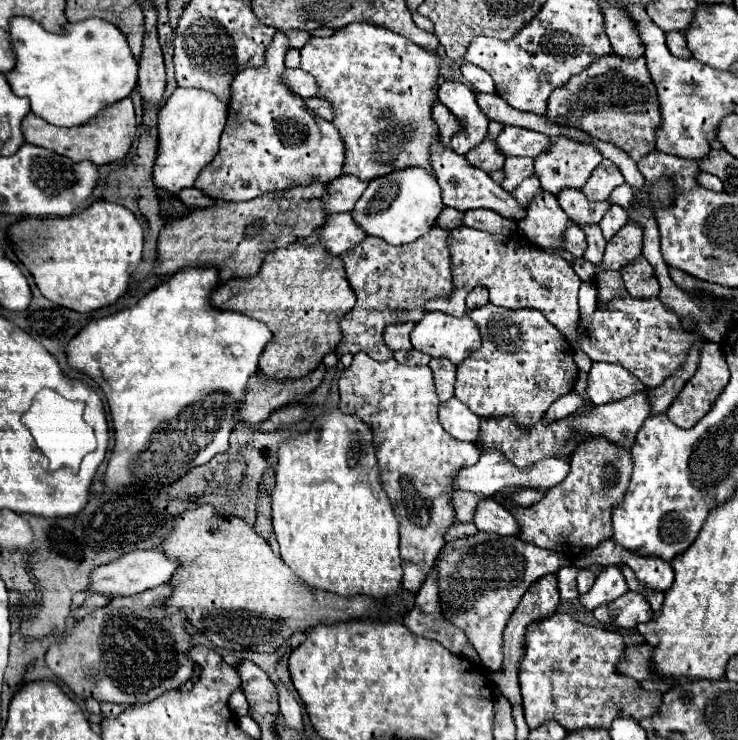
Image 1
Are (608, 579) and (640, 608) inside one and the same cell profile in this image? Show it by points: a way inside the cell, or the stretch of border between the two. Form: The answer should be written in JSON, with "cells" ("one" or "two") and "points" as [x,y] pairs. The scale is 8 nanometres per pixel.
{"cells":"two","points":[[594,612],[596,607],[615,601],[616,599],[618,599],[618,597],[621,597],[624,593],[626,593],[626,591],[629,590]]}

